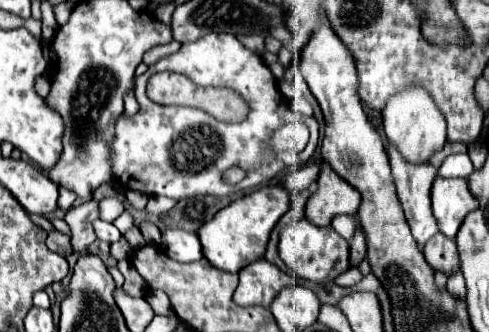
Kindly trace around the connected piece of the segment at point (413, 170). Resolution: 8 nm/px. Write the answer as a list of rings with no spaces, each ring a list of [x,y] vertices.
[[[388,143],[388,157],[390,157],[392,175],[394,175],[394,181],[396,181],[398,199],[400,199],[400,203],[402,203],[406,221],[408,221],[408,225],[410,225],[410,229],[412,229],[414,239],[416,239],[418,245],[422,247],[432,235],[438,233],[436,219],[434,219],[432,207],[430,207],[430,187],[432,187],[432,181],[434,181],[436,175],[438,175],[438,167],[432,167],[430,163],[420,163],[420,165],[406,163],[406,161],[402,159],[402,155],[398,155],[398,151],[394,151],[394,147],[390,147],[390,143]]]

